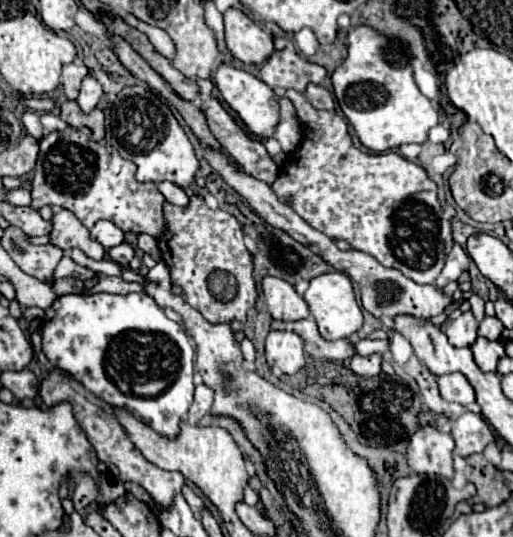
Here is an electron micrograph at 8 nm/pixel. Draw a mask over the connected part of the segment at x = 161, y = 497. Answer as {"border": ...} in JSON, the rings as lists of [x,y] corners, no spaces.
{"border":[[[48,376],[46,380],[42,380],[40,384],[40,396],[44,400],[46,406],[52,406],[54,402],[60,402],[60,400],[66,400],[72,404],[74,408],[74,416],[78,420],[78,424],[82,426],[82,430],[88,434],[88,440],[92,444],[92,448],[96,450],[96,456],[100,462],[104,464],[114,464],[120,472],[120,478],[124,482],[136,482],[140,484],[154,500],[154,504],[160,508],[160,510],[168,510],[174,502],[174,496],[182,492],[184,484],[186,484],[186,478],[180,474],[180,472],[166,472],[166,470],[160,470],[158,466],[154,466],[152,462],[148,462],[142,452],[130,442],[130,438],[126,436],[126,432],[122,430],[122,426],[118,424],[116,416],[106,412],[102,406],[96,406],[94,400],[84,394],[82,390],[78,390],[76,384],[72,384],[70,380],[62,380],[58,376]]]}

